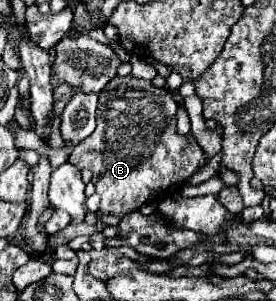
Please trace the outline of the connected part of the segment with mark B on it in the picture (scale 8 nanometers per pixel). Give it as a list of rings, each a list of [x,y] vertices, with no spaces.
[[[113,77],[99,93],[97,129],[79,143],[69,161],[79,169],[93,171],[93,183],[101,197],[99,211],[103,215],[121,217],[139,209],[147,201],[159,201],[179,191],[185,181],[205,167],[207,155],[193,133],[179,135],[175,127],[177,103],[165,89],[157,89],[151,81]]]

